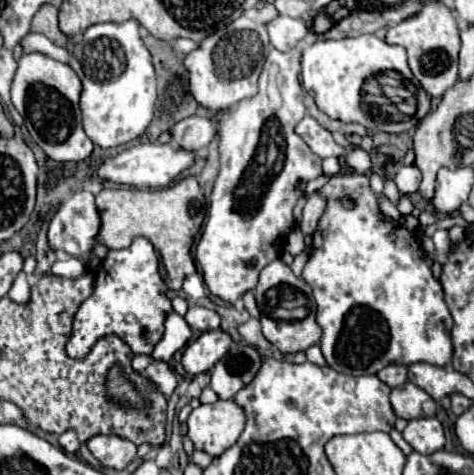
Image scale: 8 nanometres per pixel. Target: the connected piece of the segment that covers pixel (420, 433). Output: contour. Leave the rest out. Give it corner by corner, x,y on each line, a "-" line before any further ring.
436,417
410,419
406,429
402,431
402,435
412,445
412,449
422,455
430,455
434,451
440,451
446,443
442,423

